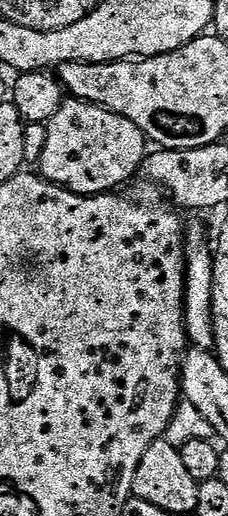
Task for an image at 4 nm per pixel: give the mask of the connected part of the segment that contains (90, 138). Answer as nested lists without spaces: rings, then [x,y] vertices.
[[[76,98],[62,99],[59,110],[44,125],[43,132],[45,145],[41,148],[40,175],[76,196],[100,196],[120,189],[117,188],[120,184],[140,173],[147,155],[145,135],[135,122]]]

